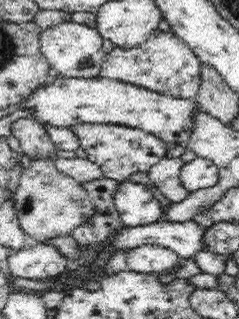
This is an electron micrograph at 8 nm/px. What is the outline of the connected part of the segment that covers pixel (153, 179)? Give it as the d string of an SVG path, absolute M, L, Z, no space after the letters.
M163 157L157 161L147 172L150 186L159 189L172 203L181 201L188 196L187 190L181 186L178 176L181 167L184 165L182 159L178 157Z

